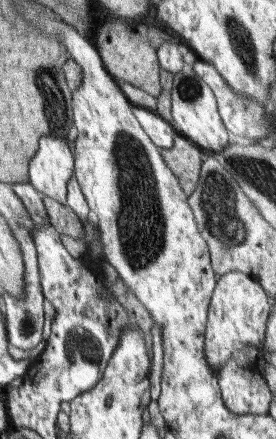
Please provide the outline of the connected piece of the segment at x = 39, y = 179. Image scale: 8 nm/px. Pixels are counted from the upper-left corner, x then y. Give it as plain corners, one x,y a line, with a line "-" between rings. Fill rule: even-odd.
66,136
63,137
42,137
38,143
36,155
29,161
29,181
32,187
44,197
50,197
58,201
60,205
67,205
67,187
70,177
74,173
74,156

